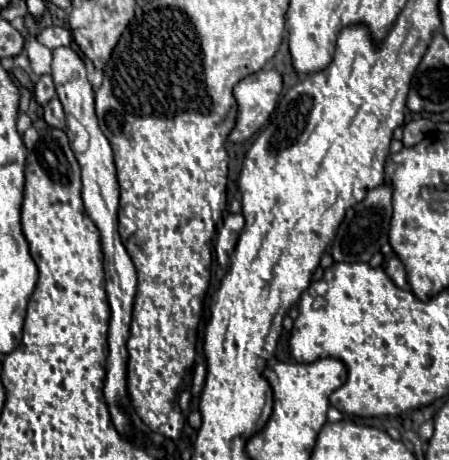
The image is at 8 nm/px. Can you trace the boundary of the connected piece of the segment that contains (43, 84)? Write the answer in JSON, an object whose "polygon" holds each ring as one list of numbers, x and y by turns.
{"polygon":[[44,74,36,80,36,86,34,86,34,96,38,100,38,104,46,104,48,100,52,100,56,96,56,90,54,90,54,82,52,82,52,76,50,74]]}

